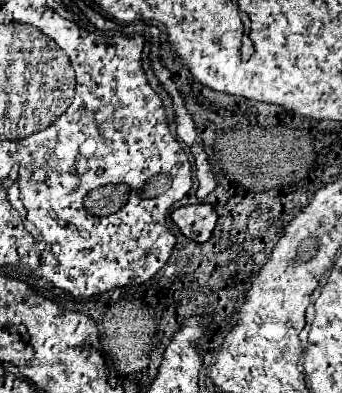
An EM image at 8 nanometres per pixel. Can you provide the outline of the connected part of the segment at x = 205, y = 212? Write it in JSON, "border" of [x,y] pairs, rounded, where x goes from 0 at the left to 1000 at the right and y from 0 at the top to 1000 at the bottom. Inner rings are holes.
{"border":[[[570,517],[523,527],[500,542],[500,557],[518,567],[523,588],[576,618],[594,618],[617,603],[635,573],[635,542],[611,517]]]}

